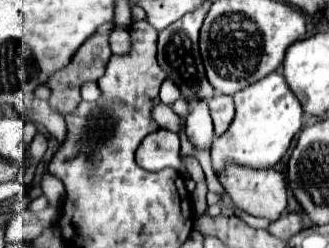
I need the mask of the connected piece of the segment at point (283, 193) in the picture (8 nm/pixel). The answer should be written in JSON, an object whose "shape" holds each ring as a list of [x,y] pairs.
{"shape":[[[227,165],[227,169],[219,175],[219,181],[223,189],[229,193],[229,197],[233,199],[233,203],[253,217],[277,221],[287,207],[287,185],[285,185],[283,175],[275,169],[259,171],[259,169],[239,167],[239,165]]]}

